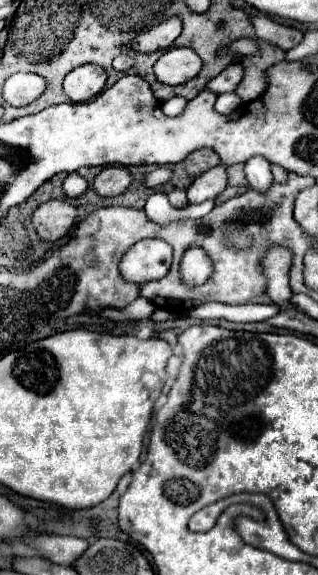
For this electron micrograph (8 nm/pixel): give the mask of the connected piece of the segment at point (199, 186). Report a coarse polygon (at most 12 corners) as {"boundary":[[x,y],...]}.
{"boundary":[[212,168],[186,190],[188,202],[214,200],[228,186],[226,170]]}

